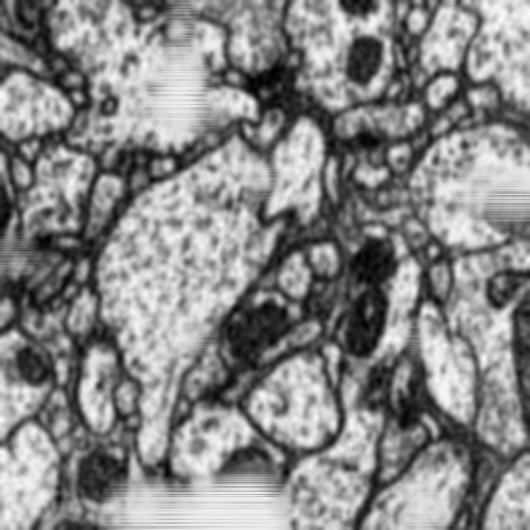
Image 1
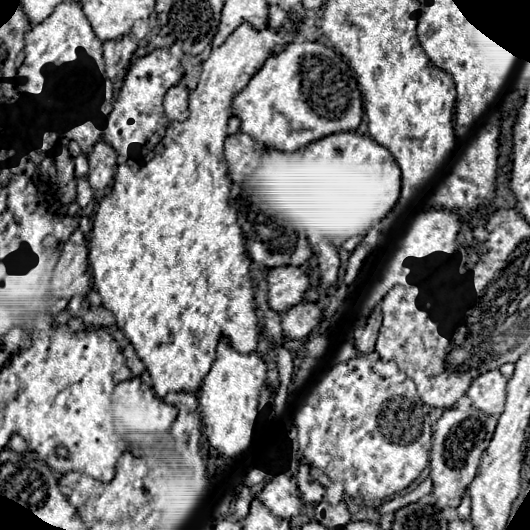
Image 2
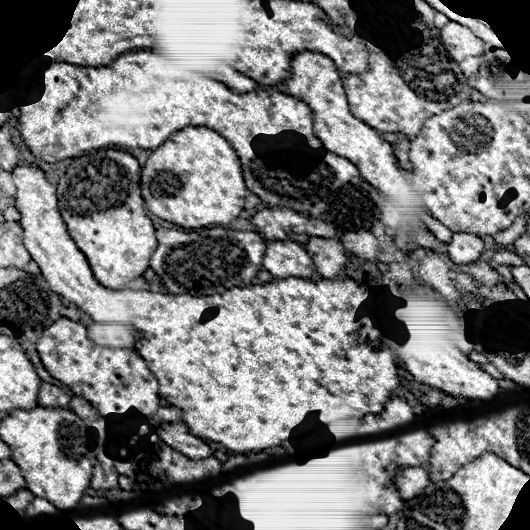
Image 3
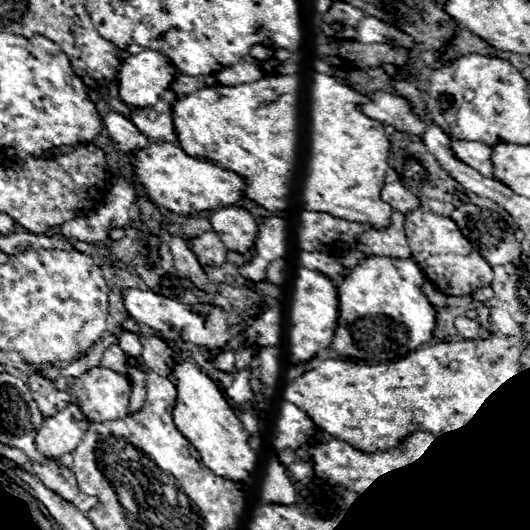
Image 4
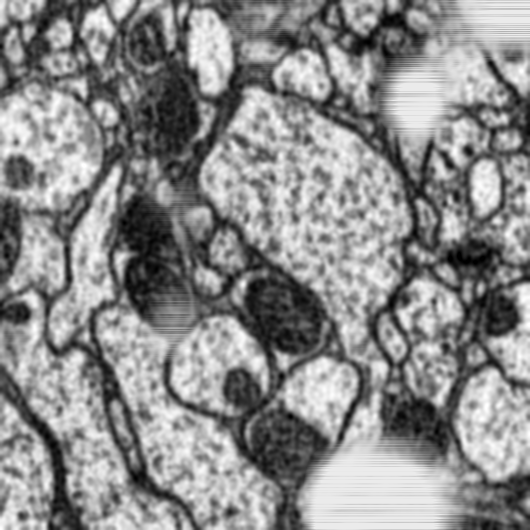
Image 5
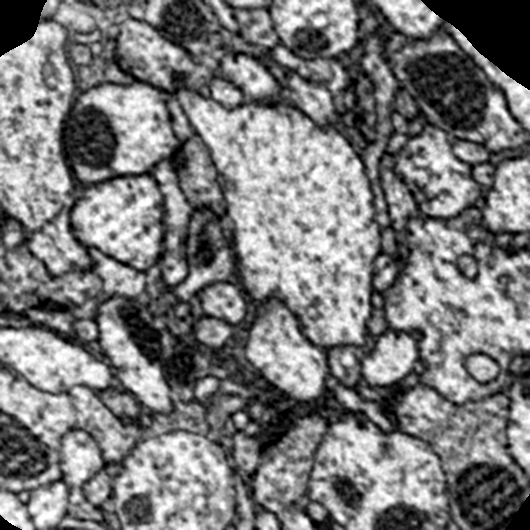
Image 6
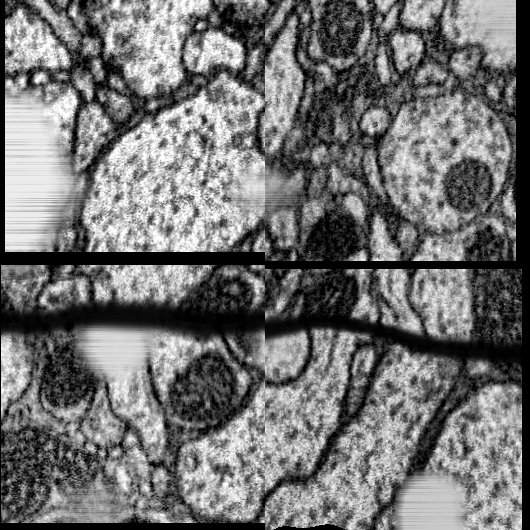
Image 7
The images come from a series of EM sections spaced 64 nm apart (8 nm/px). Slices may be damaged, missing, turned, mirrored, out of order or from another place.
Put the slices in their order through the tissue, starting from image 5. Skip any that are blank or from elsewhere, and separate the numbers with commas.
5, 3, 7, 2, 1, 6, 4

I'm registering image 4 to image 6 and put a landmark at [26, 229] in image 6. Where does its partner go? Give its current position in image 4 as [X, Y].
[293, 409]

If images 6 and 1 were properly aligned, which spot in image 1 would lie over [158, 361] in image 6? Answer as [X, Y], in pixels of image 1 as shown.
[380, 284]

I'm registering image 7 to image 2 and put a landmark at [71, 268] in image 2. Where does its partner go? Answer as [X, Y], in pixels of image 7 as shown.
[88, 141]

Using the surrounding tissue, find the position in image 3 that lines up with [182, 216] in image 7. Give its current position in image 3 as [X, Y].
[249, 344]

